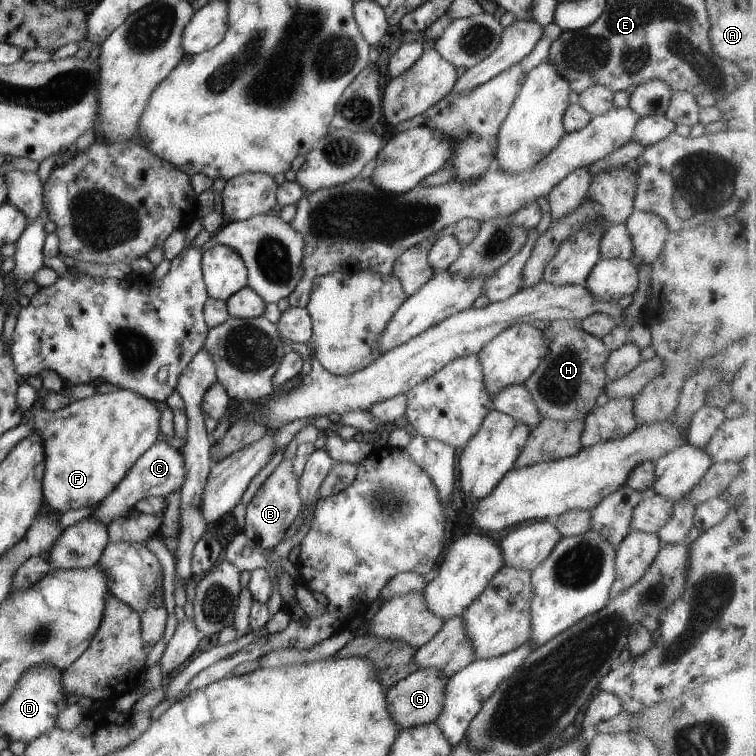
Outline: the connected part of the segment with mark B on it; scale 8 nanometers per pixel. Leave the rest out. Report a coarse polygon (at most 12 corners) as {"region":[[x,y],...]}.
{"region":[[283,458],[247,506],[243,532],[265,551],[302,510]]}

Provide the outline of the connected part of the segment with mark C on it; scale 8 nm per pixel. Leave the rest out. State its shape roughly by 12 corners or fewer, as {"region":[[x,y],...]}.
{"region":[[156,442],[92,518],[108,526],[141,498],[165,498],[184,484],[180,449]]}

